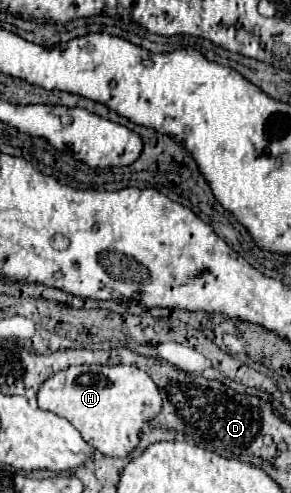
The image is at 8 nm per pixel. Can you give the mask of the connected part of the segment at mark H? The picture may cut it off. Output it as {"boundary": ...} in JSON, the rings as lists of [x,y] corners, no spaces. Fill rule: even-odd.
{"boundary":[[[80,365],[68,367],[54,377],[50,377],[38,391],[38,407],[44,411],[52,411],[64,419],[68,419],[90,443],[96,451],[108,457],[128,457],[140,443],[142,427],[152,421],[162,409],[160,387],[152,381],[152,377],[132,365]]]}

